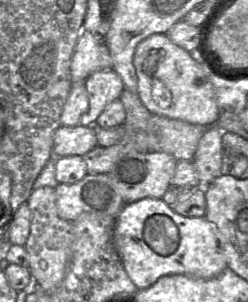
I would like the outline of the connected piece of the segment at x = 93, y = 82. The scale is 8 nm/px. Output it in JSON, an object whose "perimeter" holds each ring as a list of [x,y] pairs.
{"perimeter":[[[113,69],[98,70],[84,81],[88,94],[88,109],[80,117],[80,125],[94,126],[101,112],[113,101],[119,99],[125,85]]]}

